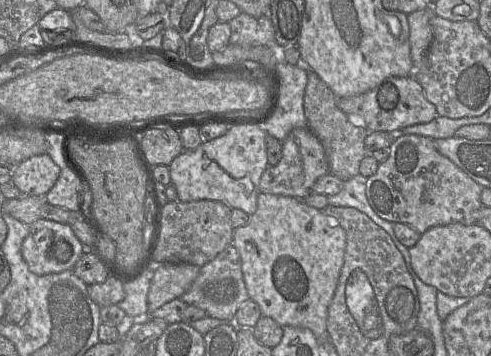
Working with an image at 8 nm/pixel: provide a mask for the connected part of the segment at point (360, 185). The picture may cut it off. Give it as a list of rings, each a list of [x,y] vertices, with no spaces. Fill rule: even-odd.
[[[358,174],[352,179],[345,181],[343,189],[338,194],[328,196],[328,204],[331,206],[353,207],[365,213],[373,222],[390,235],[394,243],[396,235],[393,229],[393,223],[378,216],[368,202],[366,195],[366,179],[367,178]]]

